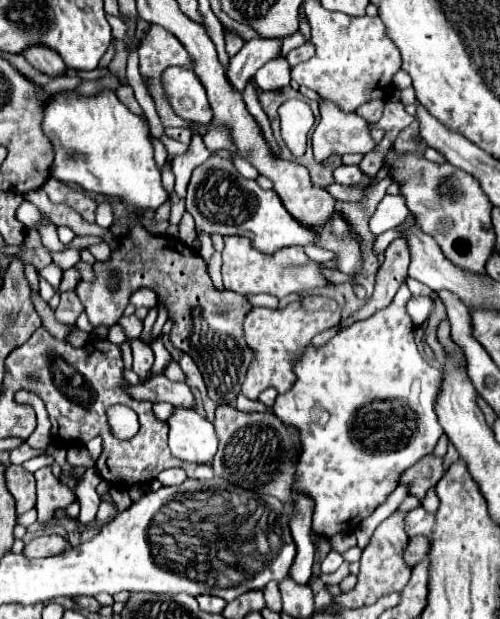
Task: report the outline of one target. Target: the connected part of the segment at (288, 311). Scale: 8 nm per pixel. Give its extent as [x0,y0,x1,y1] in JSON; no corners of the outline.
[241,297,341,399]

